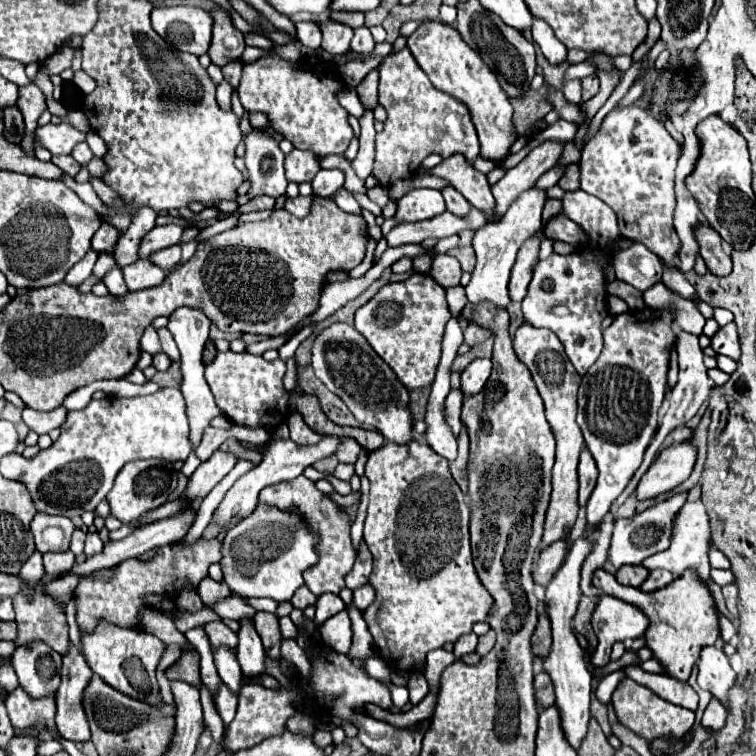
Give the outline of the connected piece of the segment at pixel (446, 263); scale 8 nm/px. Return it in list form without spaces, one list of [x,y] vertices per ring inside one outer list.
[[[439,254],[439,256],[435,256],[429,274],[433,276],[433,280],[437,280],[439,286],[451,288],[451,286],[460,284],[461,266],[455,258],[451,258],[447,254]]]

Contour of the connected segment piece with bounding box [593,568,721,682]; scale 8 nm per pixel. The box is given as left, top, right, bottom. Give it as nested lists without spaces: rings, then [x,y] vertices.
[[[689,568],[689,572],[683,572],[679,578],[675,578],[665,588],[649,592],[649,594],[641,592],[639,588],[619,584],[615,576],[605,570],[595,572],[593,586],[599,588],[603,594],[609,594],[609,596],[615,596],[629,604],[639,606],[647,614],[647,618],[651,620],[645,632],[647,646],[653,650],[653,656],[663,664],[665,674],[681,682],[687,682],[693,664],[699,660],[701,648],[713,646],[721,634],[715,598],[709,586],[697,580],[697,572],[693,572],[693,568]]]

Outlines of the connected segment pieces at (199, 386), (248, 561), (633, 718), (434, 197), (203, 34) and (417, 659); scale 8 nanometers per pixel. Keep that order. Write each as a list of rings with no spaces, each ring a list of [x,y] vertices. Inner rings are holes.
[[[181,306],[177,308],[171,316],[169,316],[169,332],[173,334],[177,346],[179,346],[179,352],[181,352],[181,374],[183,374],[183,380],[181,380],[181,392],[183,392],[183,398],[187,402],[187,416],[189,416],[189,426],[191,426],[191,442],[193,442],[193,448],[197,448],[197,444],[201,442],[201,436],[203,436],[203,428],[209,426],[211,418],[215,418],[217,414],[221,414],[221,410],[217,408],[215,404],[215,398],[209,390],[209,384],[205,382],[203,378],[203,362],[201,362],[201,352],[205,348],[205,342],[209,338],[209,326],[211,326],[211,320],[197,308],[189,308],[189,306]]]
[[[257,504],[255,512],[235,524],[223,540],[221,570],[227,586],[243,598],[291,600],[297,588],[305,584],[303,572],[317,564],[317,536],[301,524],[297,512],[279,512],[279,508]]]
[[[623,678],[619,682],[619,686],[613,692],[611,704],[615,708],[615,714],[617,714],[619,722],[623,726],[627,726],[629,730],[637,732],[645,742],[653,742],[655,738],[665,736],[665,734],[673,734],[675,738],[681,738],[683,734],[687,734],[691,730],[691,726],[695,722],[695,714],[691,710],[659,698],[653,690],[649,690],[647,686],[637,684],[631,678]]]
[[[431,188],[411,190],[399,200],[397,214],[393,218],[385,220],[381,230],[383,230],[383,234],[387,234],[399,222],[421,222],[421,220],[429,220],[441,212],[445,212],[445,202],[443,202],[443,196],[439,190],[431,190]]]
[[[193,6],[153,8],[151,22],[155,32],[179,50],[203,56],[211,44],[213,16]]]
[[[387,442],[383,448],[375,450],[369,454],[367,464],[365,464],[365,476],[371,482],[371,492],[369,492],[369,508],[367,508],[367,520],[365,520],[365,542],[373,554],[373,572],[369,578],[369,584],[377,590],[377,598],[375,602],[363,612],[363,618],[375,638],[379,656],[387,662],[387,666],[391,670],[401,670],[401,672],[409,672],[417,666],[421,666],[425,662],[425,654],[431,650],[441,648],[445,642],[455,642],[459,636],[469,634],[475,622],[483,622],[487,618],[489,608],[493,606],[493,598],[489,596],[489,592],[483,588],[483,584],[477,578],[473,560],[471,560],[471,550],[469,550],[469,506],[465,504],[465,496],[461,492],[461,488],[457,486],[457,482],[453,480],[451,472],[449,472],[449,462],[441,456],[437,456],[425,442],[409,442],[409,444],[393,444]]]

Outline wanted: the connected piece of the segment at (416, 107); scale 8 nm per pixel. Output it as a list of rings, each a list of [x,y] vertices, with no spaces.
[[[407,48],[401,52],[395,52],[391,56],[385,56],[379,66],[379,104],[387,110],[385,128],[375,138],[377,154],[375,154],[375,164],[373,164],[373,176],[381,182],[381,186],[387,188],[401,178],[411,178],[415,174],[415,170],[419,168],[419,164],[423,162],[423,158],[427,158],[433,152],[443,152],[445,158],[449,158],[453,154],[463,154],[469,162],[479,156],[479,140],[477,140],[477,132],[471,122],[467,106],[463,102],[451,98],[449,94],[439,92],[429,82],[425,72],[415,64],[415,60],[411,58],[411,52]]]

